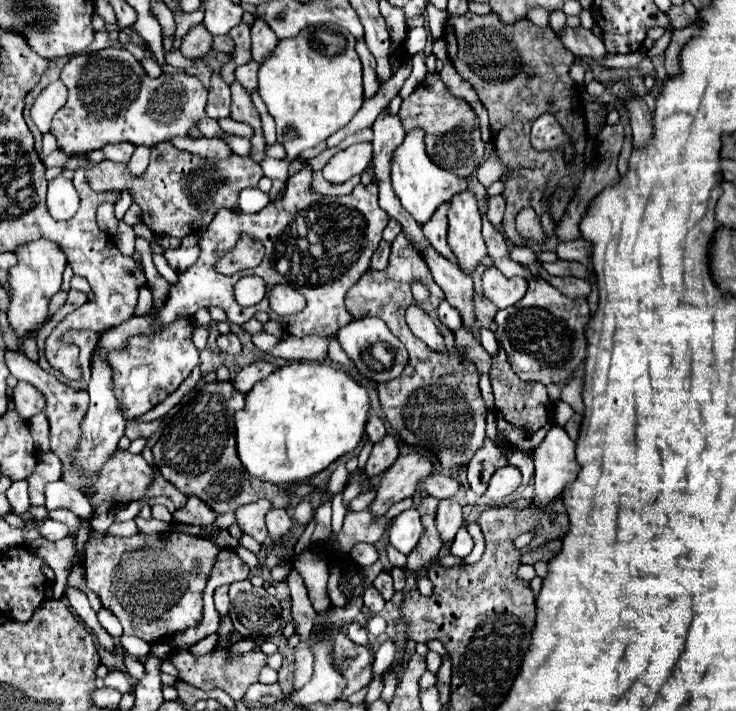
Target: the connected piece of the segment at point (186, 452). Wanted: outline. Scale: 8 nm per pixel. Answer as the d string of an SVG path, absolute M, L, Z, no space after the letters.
M210 382L196 392L196 400L188 400L168 420L162 436L152 446L156 468L172 482L182 494L198 496L214 512L234 512L242 504L260 498L272 500L274 508L286 508L290 496L274 484L254 480L242 468L234 452L234 412L244 408L244 394L234 392L230 382Z

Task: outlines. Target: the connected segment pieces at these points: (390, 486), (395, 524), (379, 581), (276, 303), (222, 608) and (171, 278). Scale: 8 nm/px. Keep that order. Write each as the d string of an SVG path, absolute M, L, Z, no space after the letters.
M414 452L398 456L398 460L384 472L376 500L370 504L374 516L382 516L390 504L414 496L418 484L432 474L432 460L426 454Z
M416 508L404 510L390 524L390 544L402 554L410 554L416 548L422 534L424 534L424 526L420 522L420 514Z
M380 572L378 574L378 578L372 582L378 590L380 590L380 594L384 596L384 600L390 600L392 598L392 594L394 594L394 586L392 586L392 576L390 576L390 572Z
M278 284L269 294L269 305L276 314L286 316L286 314L294 314L305 308L306 300L300 292L294 292L294 288L286 284Z
M220 586L220 588L214 592L214 602L216 602L216 610L220 612L220 616L226 616L226 614L228 614L228 608L230 608L228 586Z
M152 255L153 263L158 272L168 281L169 284L174 285L178 281L178 273L168 265L166 259L162 255Z

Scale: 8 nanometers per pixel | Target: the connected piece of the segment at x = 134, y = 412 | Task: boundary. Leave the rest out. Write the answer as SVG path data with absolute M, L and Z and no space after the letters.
M176 320L148 338L132 338L128 350L110 358L114 368L116 398L126 418L142 416L152 410L192 372L192 368L198 364L198 350L192 344L192 330L190 320Z

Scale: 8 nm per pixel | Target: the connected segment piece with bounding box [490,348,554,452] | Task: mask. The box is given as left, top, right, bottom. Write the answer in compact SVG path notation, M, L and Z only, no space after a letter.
M500 348L500 354L496 358L492 358L490 380L492 380L492 388L494 388L494 396L496 396L498 432L506 438L506 442L510 446L524 450L524 452L532 452L542 442L546 432L554 426L554 402L548 398L546 388L542 384L530 382L532 394L520 390L518 384L522 386L522 382L514 376L514 372L510 372L510 364L506 362L506 354L502 352L502 348Z

